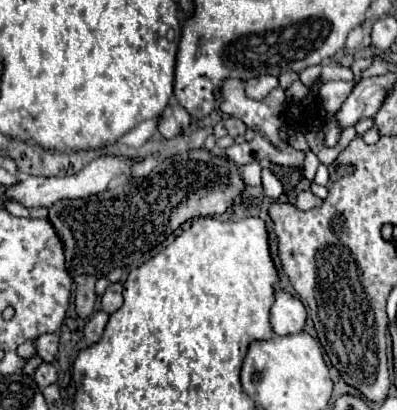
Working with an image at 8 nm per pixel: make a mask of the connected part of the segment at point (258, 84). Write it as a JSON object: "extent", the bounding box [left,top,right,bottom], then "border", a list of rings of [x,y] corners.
{"extent":[247,74,279,100],"border":[[[265,74],[265,76],[259,76],[259,78],[251,78],[251,80],[247,80],[247,96],[249,98],[255,98],[255,100],[261,100],[261,98],[265,98],[273,88],[277,88],[279,86],[279,82],[277,82],[277,78],[275,76],[271,76],[271,74]]]}

